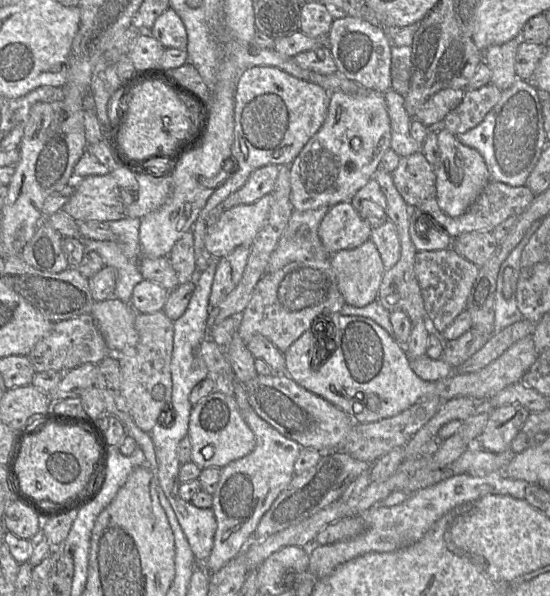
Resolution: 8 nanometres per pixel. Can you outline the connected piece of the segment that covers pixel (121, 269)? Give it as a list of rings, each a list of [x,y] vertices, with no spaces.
[[[123,218],[105,222],[116,235],[116,240],[98,241],[83,238],[83,243],[87,251],[96,251],[102,257],[104,266],[116,269],[114,296],[125,303],[130,303],[135,285],[144,279],[137,266],[141,255],[140,218]]]

